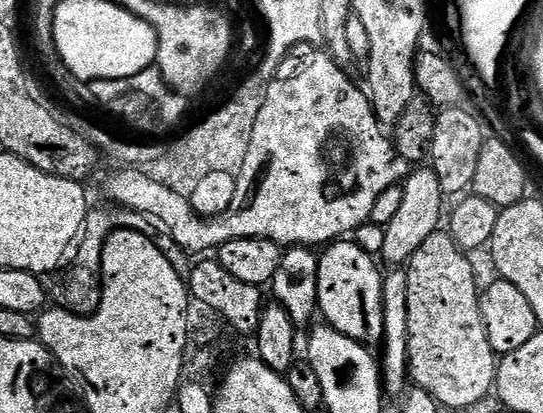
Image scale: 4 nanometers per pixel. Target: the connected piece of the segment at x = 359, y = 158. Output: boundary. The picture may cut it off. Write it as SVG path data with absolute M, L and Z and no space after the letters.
M327 52L314 53L312 61L306 62L293 77L281 76L265 88L262 111L258 111L254 135L250 135L250 151L246 151L246 159L236 174L234 199L226 211L217 217L199 217L192 210L189 198L178 195L178 191L170 191L170 187L162 187L162 183L154 183L140 167L116 167L104 181L107 200L148 217L189 255L211 254L221 245L230 243L230 239L257 237L270 239L281 247L324 247L355 234L358 227L371 222L378 195L382 195L386 187L400 185L410 172L410 164L400 157L389 134L388 137L384 134L387 132L372 110L365 90L356 87Z

